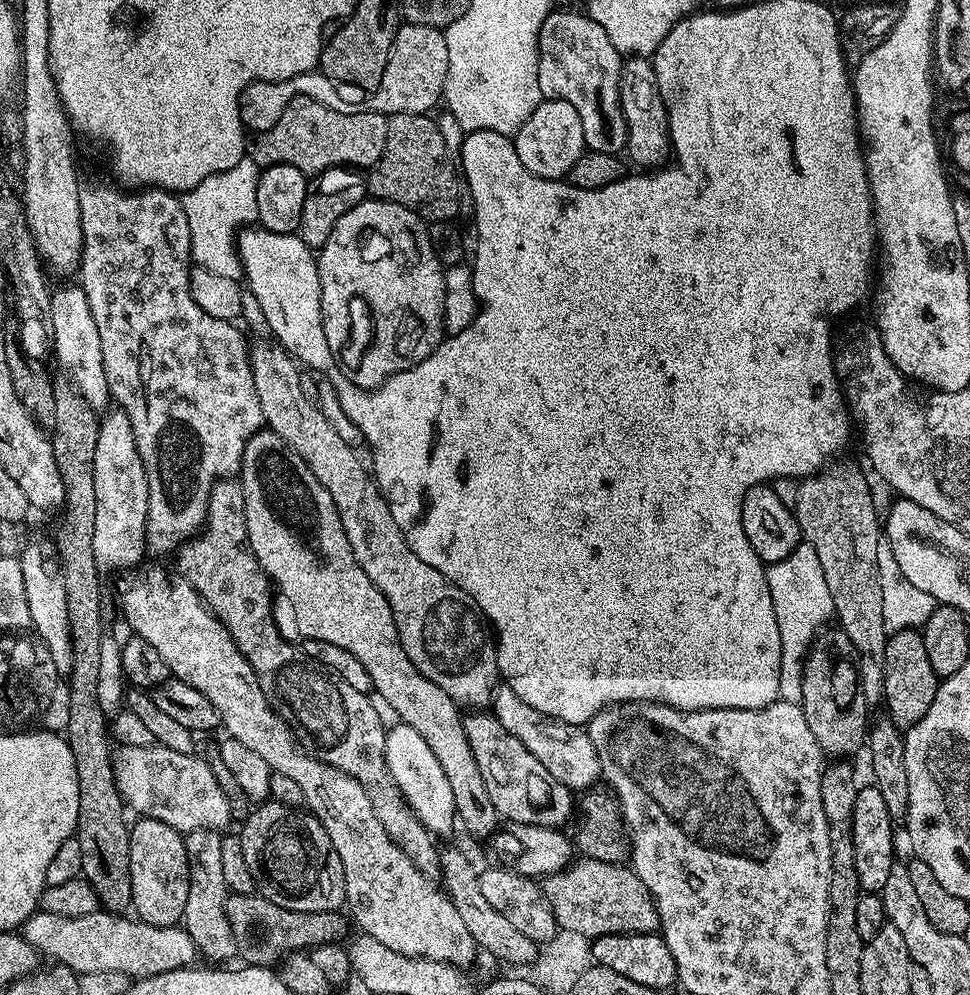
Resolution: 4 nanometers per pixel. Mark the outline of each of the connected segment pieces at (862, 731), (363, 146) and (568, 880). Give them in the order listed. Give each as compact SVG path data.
M828 626L812 642L808 658L804 662L804 681L800 704L810 722L818 746L828 758L852 758L859 748L863 749L870 727L869 705L860 695L858 657L854 642L839 626Z
M299 96L286 106L286 111L270 130L255 133L250 144L250 159L255 164L269 168L275 164L289 164L298 170L302 170L305 176L315 178L327 168L349 167L353 170L368 170L378 162L382 150L386 146L386 126L388 116L382 112L362 112L354 114L342 114L342 110L334 110L330 106L322 106L322 102L314 102L314 98Z
M576 858L561 872L543 877L542 887L559 930L595 938L606 934L650 934L659 929L658 910L650 890L623 863Z

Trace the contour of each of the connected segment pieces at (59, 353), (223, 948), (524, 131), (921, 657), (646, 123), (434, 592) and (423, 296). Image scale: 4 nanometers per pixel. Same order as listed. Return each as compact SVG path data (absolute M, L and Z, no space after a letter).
M72 282L65 288L60 288L51 293L52 295L52 334L50 343L56 351L56 360L64 367L63 375L76 387L86 398L91 408L104 410L109 407L110 397L108 394L108 383L106 382L106 366L102 362L102 341L98 338L98 326L94 326L94 314L90 314L90 302L86 302L86 294L79 283Z
M219 831L189 832L184 836L186 858L188 859L188 893L182 927L190 934L197 953L208 962L237 959L234 933L226 916L226 902L229 890L226 877L222 875L222 842Z
M541 99L540 105L533 110L530 118L514 133L514 143L518 150L518 158L522 158L522 166L535 176L541 176L553 182L567 177L568 172L578 162L578 158L586 150L582 134L582 118L578 118L578 110L570 106L570 102Z
M910 628L891 633L886 642L883 698L883 703L888 704L889 719L901 730L910 729L922 722L922 718L926 718L926 710L930 710L930 702L934 702L934 694L939 685L940 680L926 654L923 631Z
M630 56L620 66L620 105L628 127L626 156L644 170L656 170L667 165L672 150L668 133L668 115L658 90L658 78L647 56Z
M271 339L268 340L253 343L248 353L254 374L254 390L258 390L258 402L262 402L267 431L278 434L278 438L282 438L286 446L290 446L290 450L294 450L294 454L298 454L298 458L302 458L302 462L310 466L314 478L318 478L318 482L326 486L330 498L334 498L334 506L338 506L338 518L342 518L342 530L346 530L350 550L354 550L354 558L358 558L358 566L366 570L370 582L374 582L374 586L382 590L386 602L390 602L402 650L406 650L406 658L414 662L418 674L430 678L434 686L446 690L446 694L450 694L457 706L480 710L491 705L498 687L500 667L496 661L497 641L480 609L461 588L451 584L438 570L428 568L426 562L422 562L422 558L418 558L418 554L410 550L402 530L398 530L398 522L394 522L394 514L390 514L388 501L376 485L373 473L366 467L365 461L363 464L356 457L357 449L346 446L346 442L342 442L342 437L338 435L338 430L334 430L334 426L330 426L330 422L324 417L319 403L302 394L299 382L301 369L297 361L288 355L285 348Z
M366 198L358 206L346 210L342 218L330 230L330 238L318 249L318 278L322 286L322 326L326 330L326 342L330 346L333 356L336 358L339 371L345 372L350 382L357 384L359 388L373 389L380 387L391 376L412 368L418 362L422 362L445 339L444 330L444 270L439 258L434 254L434 246L430 246L428 237L428 224L420 219L417 212L411 212L406 206L398 206L389 200Z

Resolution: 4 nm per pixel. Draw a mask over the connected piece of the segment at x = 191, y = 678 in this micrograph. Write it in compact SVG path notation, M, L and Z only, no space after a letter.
M143 568L139 569L140 576L134 577L124 592L125 622L132 627L131 631L135 635L150 642L150 646L158 650L162 662L166 662L169 673L175 679L186 682L186 686L194 686L194 690L199 690L201 694L206 694L206 698L210 698L210 703L220 715L223 731L228 731L225 733L231 739L254 750L254 754L259 754L273 772L286 774L291 780L298 782L307 811L315 816L326 834L330 834L330 842L334 842L334 850L338 850L338 858L342 858L346 908L347 911L352 911L352 916L360 927L357 929L365 936L378 938L382 946L398 950L398 954L457 966L474 963L478 947L473 935L466 930L461 915L454 908L454 902L444 890L439 887L436 889L430 877L418 871L414 862L386 834L382 822L378 822L378 814L374 814L374 806L367 790L349 772L322 763L301 747L288 721L272 709L266 694L262 694L262 686L258 686L258 678L250 662L236 645L236 640L230 638L227 626L212 613L212 609L189 586L187 580L175 575L167 576L160 568Z

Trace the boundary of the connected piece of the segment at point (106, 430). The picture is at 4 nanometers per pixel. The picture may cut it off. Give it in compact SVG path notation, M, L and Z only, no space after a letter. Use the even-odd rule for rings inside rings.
M119 410L107 413L108 417L100 420L98 446L94 449L94 558L101 569L132 568L135 569L140 558L146 554L148 539L148 483L138 446L134 442L134 430L130 418Z

